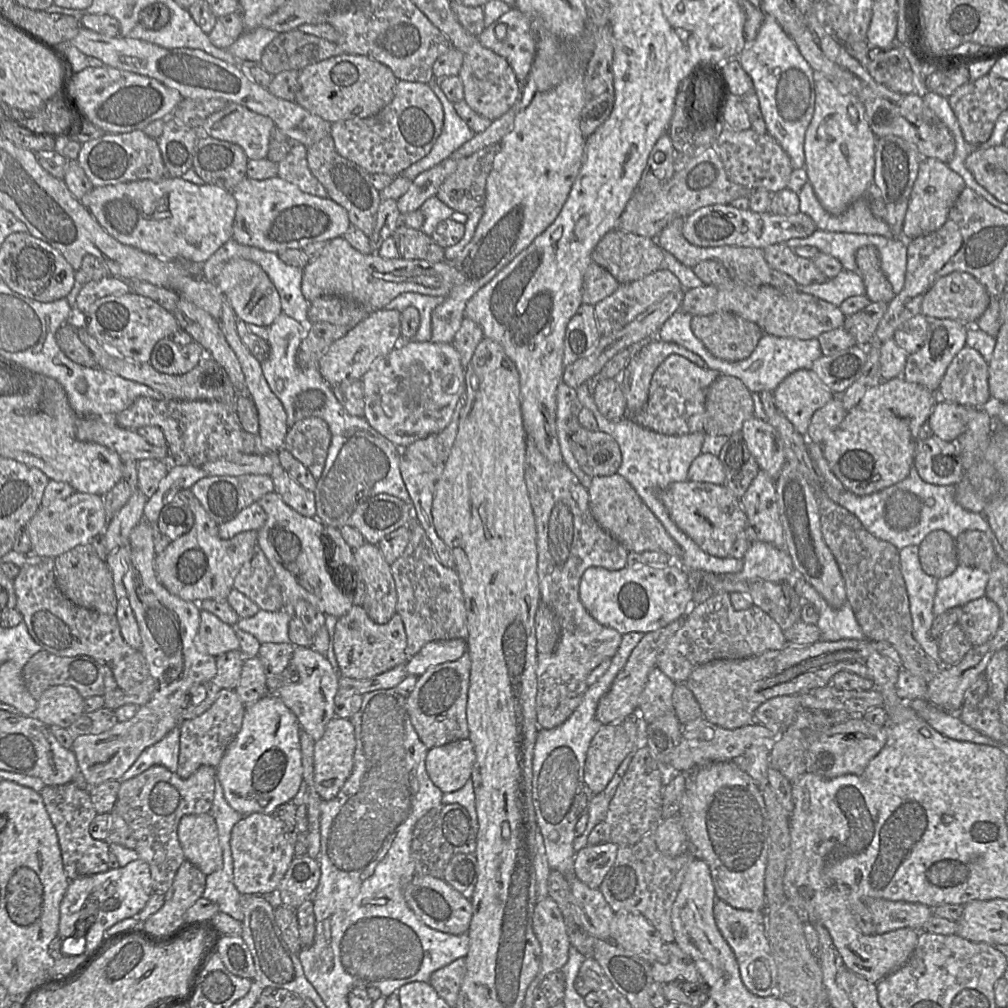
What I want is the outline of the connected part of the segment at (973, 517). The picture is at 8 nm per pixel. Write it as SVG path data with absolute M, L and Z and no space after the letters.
M914 464L905 479L872 494L856 495L849 491L837 491L825 483L823 490L834 502L853 513L868 532L890 542L898 550L919 546L934 530L944 530L954 539L966 530L978 530L991 539L991 530L983 514L969 511L957 503L954 485L935 485L923 481Z

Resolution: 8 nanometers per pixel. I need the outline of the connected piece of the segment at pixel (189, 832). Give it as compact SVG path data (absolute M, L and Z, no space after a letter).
M210 813L184 815L178 824L177 834L186 860L205 875L222 867L218 828Z

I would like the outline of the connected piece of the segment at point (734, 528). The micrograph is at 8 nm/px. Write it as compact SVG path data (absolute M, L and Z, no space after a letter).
M676 482L662 490L659 499L676 526L709 555L728 558L735 540L746 532L747 516L739 499L725 485Z

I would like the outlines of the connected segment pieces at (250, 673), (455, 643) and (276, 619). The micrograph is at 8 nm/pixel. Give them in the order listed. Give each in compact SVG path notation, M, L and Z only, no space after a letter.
M258 656L244 659L235 692L245 705L252 704L268 694L266 676Z
M451 639L431 641L406 662L408 675L417 677L424 674L429 668L458 660L467 651L465 639Z
M281 609L277 612L259 610L250 618L240 618L235 625L237 629L253 635L261 644L263 643L289 643L289 622L294 617L291 609Z

